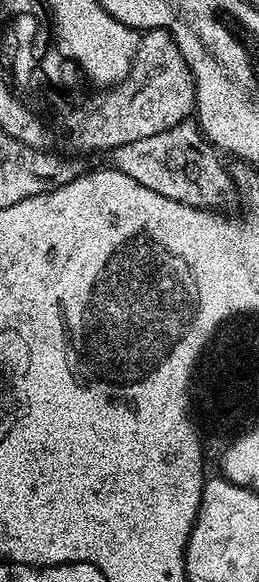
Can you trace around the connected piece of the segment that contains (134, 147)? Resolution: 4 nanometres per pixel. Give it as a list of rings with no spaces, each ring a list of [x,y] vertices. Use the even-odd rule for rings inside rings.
[[[186,119],[170,130],[163,130],[154,137],[126,142],[111,149],[111,167],[117,168],[154,194],[165,195],[192,208],[228,210],[236,204],[236,186],[232,176],[224,169],[221,153],[200,131],[191,119]]]

